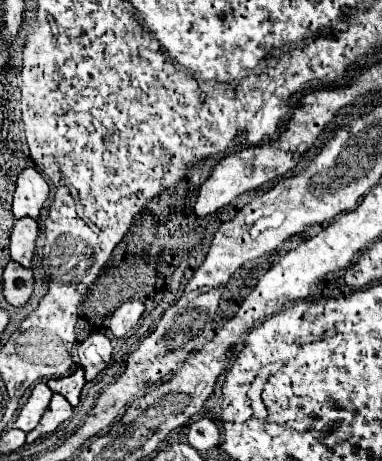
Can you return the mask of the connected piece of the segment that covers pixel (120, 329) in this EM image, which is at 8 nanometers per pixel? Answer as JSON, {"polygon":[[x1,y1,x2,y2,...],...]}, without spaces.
{"polygon":[[129,300,122,303,110,317,110,331,114,333,114,337,124,337,130,329,134,329,134,325,142,317,142,313,144,313,142,301]]}

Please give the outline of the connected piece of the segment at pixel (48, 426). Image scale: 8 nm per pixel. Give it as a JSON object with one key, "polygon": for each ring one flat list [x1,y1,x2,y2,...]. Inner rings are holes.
{"polygon":[[54,393,54,395,52,395,52,401,50,401,50,405,48,405,48,409,46,409,46,413,44,413,42,419,40,419,40,423,36,425,36,429,32,429,32,431,28,433,28,443,34,443,38,437,56,431,56,427,58,427,62,421,66,421,70,415,72,415,72,405,70,405,62,395]]}

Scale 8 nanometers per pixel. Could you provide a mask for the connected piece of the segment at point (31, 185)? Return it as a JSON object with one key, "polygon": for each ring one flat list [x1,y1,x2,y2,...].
{"polygon":[[26,167,18,175,18,183,14,191,14,201,12,201,14,219,22,219,22,217,38,219,40,209,48,197,48,191,50,187,44,181,44,177,34,167]]}

